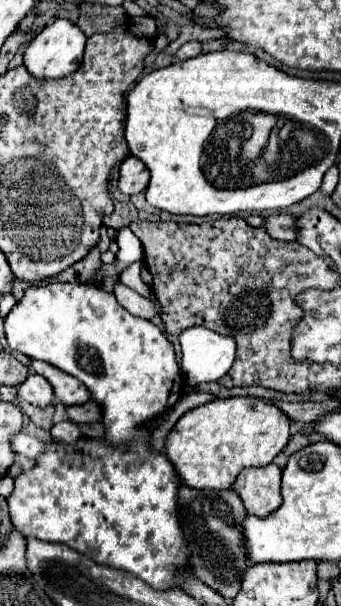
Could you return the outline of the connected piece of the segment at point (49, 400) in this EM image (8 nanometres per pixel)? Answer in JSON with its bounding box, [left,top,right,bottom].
[17,372,53,408]

